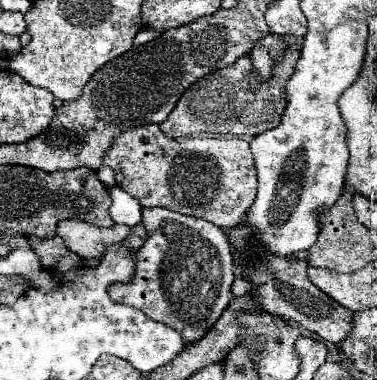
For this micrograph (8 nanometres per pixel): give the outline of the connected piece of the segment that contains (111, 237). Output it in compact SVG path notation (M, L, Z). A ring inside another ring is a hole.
M66 219L60 221L56 227L56 235L64 239L66 247L80 255L80 257L96 257L100 259L108 245L120 243L128 237L130 227L126 225L112 225L112 227L96 227L86 221L76 221L76 219Z

